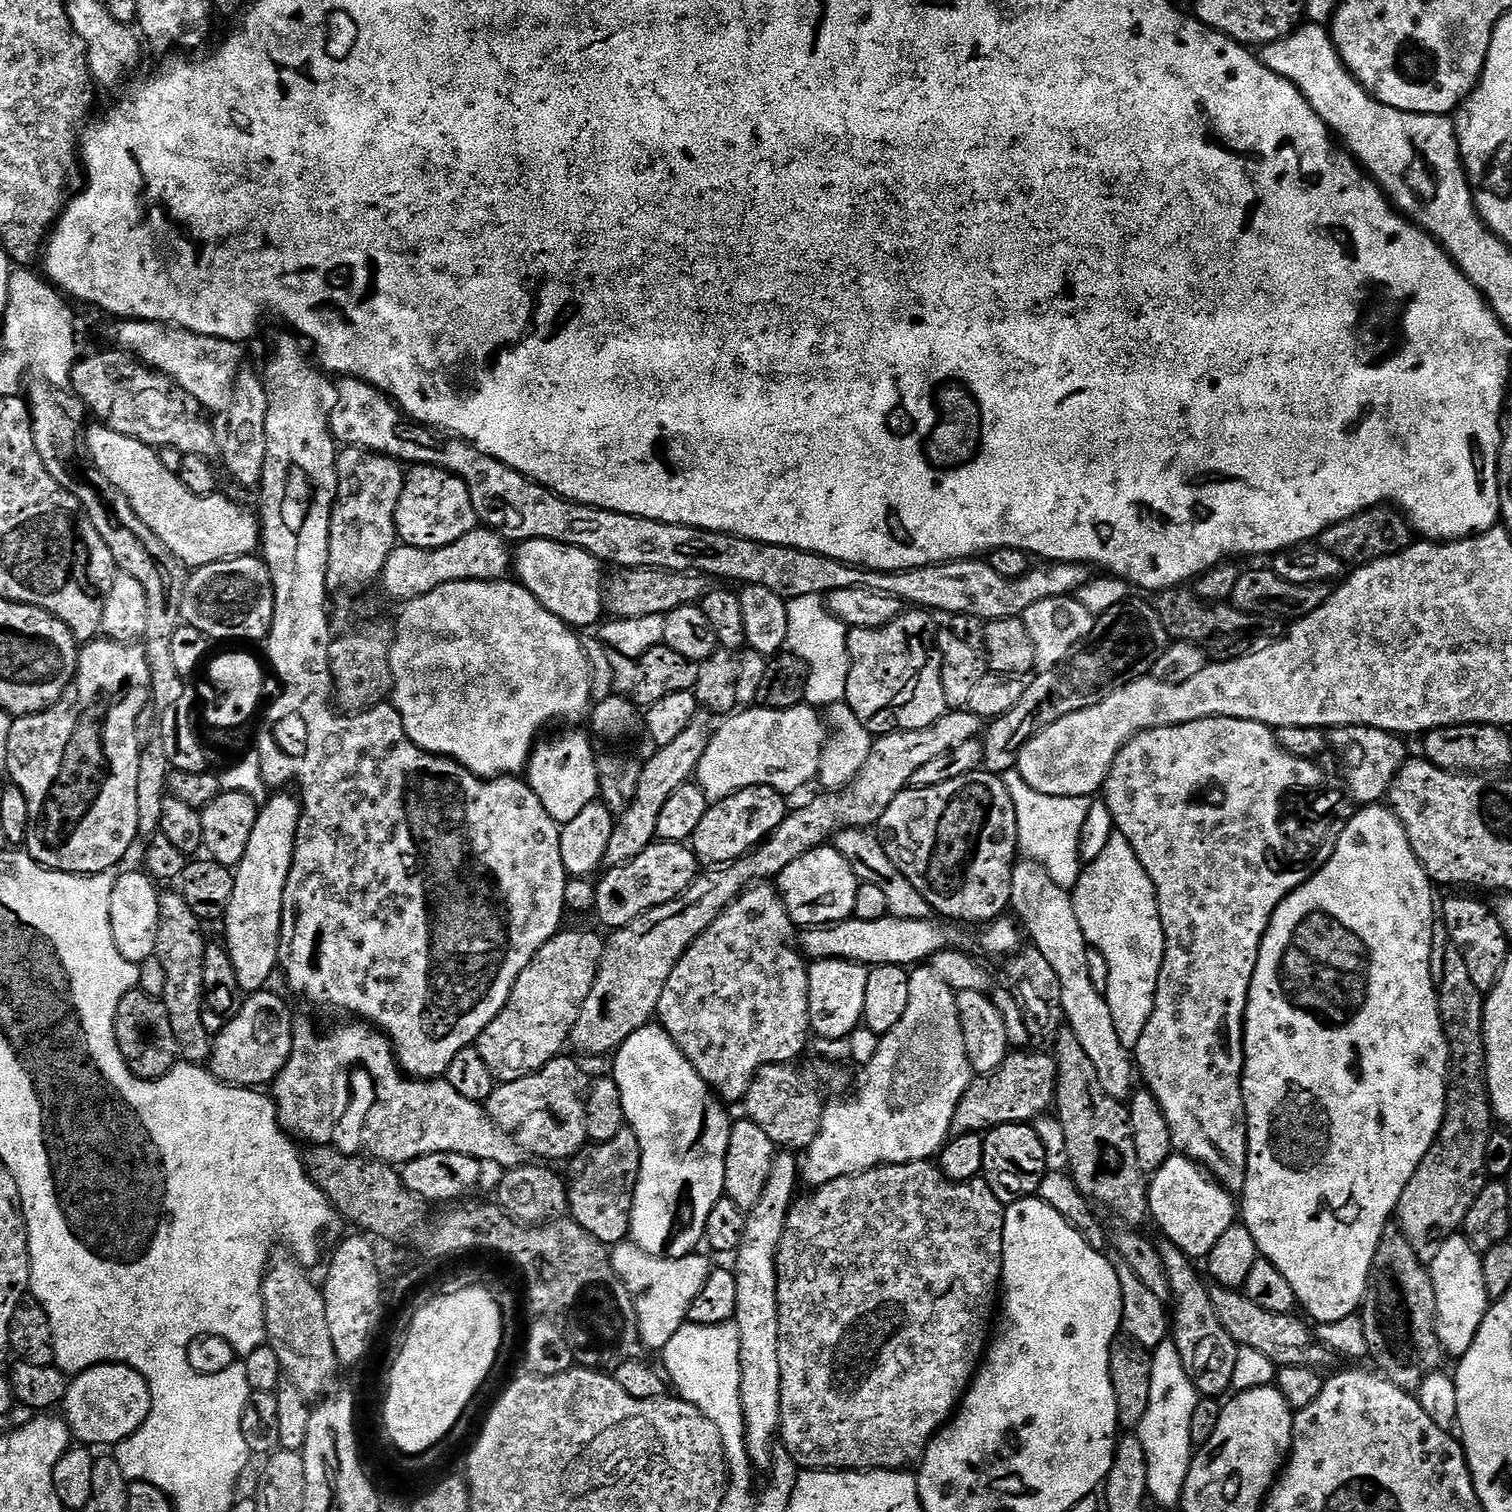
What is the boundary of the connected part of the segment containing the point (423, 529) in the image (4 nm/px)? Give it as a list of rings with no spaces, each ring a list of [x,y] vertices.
[[[418,464],[407,469],[402,498],[398,498],[396,511],[396,534],[401,545],[409,544],[415,548],[450,546],[450,542],[458,542],[462,534],[476,527],[478,521],[474,514],[474,506],[470,502],[470,492],[466,490],[466,482],[462,482],[462,478],[429,464]]]

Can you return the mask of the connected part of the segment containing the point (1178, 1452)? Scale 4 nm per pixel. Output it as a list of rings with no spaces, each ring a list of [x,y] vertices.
[[[1165,1339],[1152,1351],[1150,1401],[1136,1435],[1147,1456],[1147,1488],[1149,1497],[1164,1508],[1176,1508],[1185,1488],[1192,1457],[1190,1438],[1191,1415],[1200,1399],[1192,1379],[1182,1366],[1181,1355],[1171,1339]]]

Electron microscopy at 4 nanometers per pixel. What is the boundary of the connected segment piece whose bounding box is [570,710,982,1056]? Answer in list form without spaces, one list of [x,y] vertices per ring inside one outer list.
[[[948,710],[942,718],[938,718],[938,722],[922,730],[887,732],[884,736],[875,737],[870,750],[870,758],[866,758],[866,766],[862,766],[860,773],[852,779],[852,783],[847,788],[825,791],[820,794],[824,796],[814,797],[809,804],[804,804],[801,808],[793,807],[783,822],[765,840],[761,840],[752,851],[739,856],[737,860],[707,865],[703,870],[697,871],[694,882],[686,890],[682,890],[678,898],[662,906],[654,906],[638,918],[634,918],[634,922],[615,929],[604,941],[604,953],[600,959],[598,974],[594,978],[594,986],[590,986],[590,994],[586,1002],[582,1002],[582,1014],[578,1014],[578,1022],[574,1022],[571,1047],[573,1049],[576,1047],[578,1051],[585,1052],[588,1056],[604,1056],[607,1052],[608,1055],[615,1053],[616,1049],[626,1042],[626,1038],[630,1038],[630,1034],[653,1023],[657,1015],[656,1007],[662,998],[662,990],[666,986],[666,978],[670,978],[682,954],[749,886],[775,881],[776,877],[782,874],[782,870],[790,866],[790,862],[798,862],[802,854],[827,845],[836,833],[844,828],[871,829],[879,825],[882,814],[886,814],[890,802],[894,802],[894,798],[898,798],[898,794],[911,785],[914,773],[925,762],[941,756],[945,750],[954,750],[962,746],[962,742],[977,739],[981,732],[982,721],[978,714],[967,710]]]

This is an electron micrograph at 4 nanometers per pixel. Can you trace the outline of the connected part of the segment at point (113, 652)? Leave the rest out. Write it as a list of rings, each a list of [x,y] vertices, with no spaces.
[[[97,638],[79,649],[76,676],[60,701],[44,712],[12,720],[3,767],[8,771],[7,779],[26,794],[30,822],[23,847],[43,868],[74,872],[77,876],[97,876],[100,872],[113,871],[138,840],[138,762],[142,736],[136,723],[142,710],[149,707],[151,690],[150,666],[146,666],[143,643],[120,644]]]

